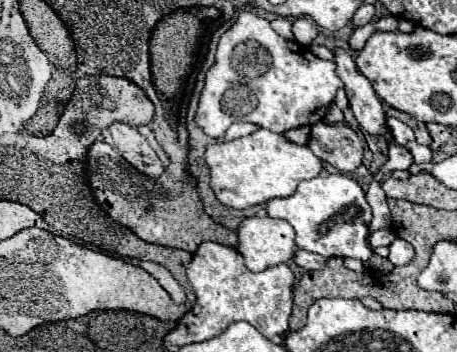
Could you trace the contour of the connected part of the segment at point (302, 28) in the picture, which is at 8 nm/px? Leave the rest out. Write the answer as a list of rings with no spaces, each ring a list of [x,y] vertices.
[[[297,17],[297,19],[293,21],[293,35],[295,35],[295,41],[297,41],[297,43],[309,47],[309,45],[313,43],[313,39],[317,37],[317,33],[319,33],[319,31],[317,31],[317,27],[315,27],[313,21],[309,21],[309,19],[305,19],[305,17]]]

